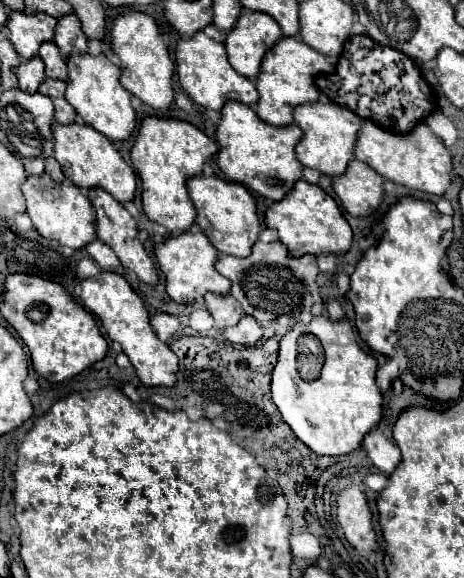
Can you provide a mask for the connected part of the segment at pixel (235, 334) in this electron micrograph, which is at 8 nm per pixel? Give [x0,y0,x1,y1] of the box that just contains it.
[223,316,263,346]

